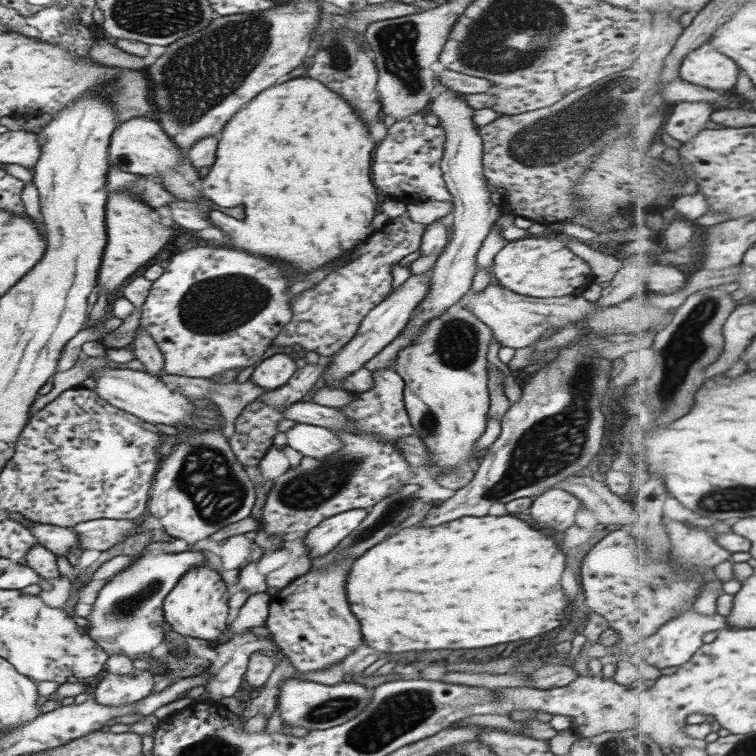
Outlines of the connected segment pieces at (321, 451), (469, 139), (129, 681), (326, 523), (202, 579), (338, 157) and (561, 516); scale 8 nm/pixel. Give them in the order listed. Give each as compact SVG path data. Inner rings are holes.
M294 423L284 434L287 437L286 446L320 462L342 445L331 430L320 426Z
M443 87L439 94L429 102L427 110L439 119L439 124L444 132L443 158L441 158L440 170L445 190L449 192L453 204L449 214L448 242L431 266L429 293L423 295L425 299L419 301L419 305L415 307L415 310L412 310L408 322L401 330L402 335L396 336L373 358L363 364L362 367L370 372L393 366L396 354L404 346L410 345L414 336L426 322L451 308L463 294L470 291L471 278L476 273L475 253L481 246L482 240L489 234L491 226L499 218L499 207L490 202L490 192L481 171L482 140L471 117L473 109L470 109L467 103L461 99L460 93L456 93L449 87Z
M133 668L132 674L115 676L107 674L94 687L93 701L103 706L125 706L137 702L151 693L156 677L147 670Z
M368 509L348 510L319 522L304 536L308 557L312 558L329 552L344 536L347 536L364 518Z
M207 565L191 567L165 596L161 604L164 622L171 630L187 638L215 644L227 636L228 593L219 573Z
M293 78L287 80L283 84L275 84L267 90L263 90L261 94L257 94L255 98L251 98L251 102L247 102L247 106L243 106L231 120L229 124L223 126L222 131L218 134L216 144L216 153L213 164L209 168L208 174L200 179L197 172L189 163L188 158L172 143L172 140L163 132L163 129L153 119L145 117L128 118L125 122L120 122L114 127L110 134L109 144L107 147L108 164L111 167L116 167L119 171L124 171L143 178L161 178L163 188L175 198L177 202L195 202L197 200L211 200L215 204L215 210L209 210L207 216L209 220L223 230L229 238L231 238L231 248L239 250L239 252L247 252L247 254L257 254L257 256L265 256L265 258L273 258L273 260L281 260L285 264L289 264L289 271L297 271L298 274L306 274L309 271L315 270L318 266L327 263L335 262L337 259L344 259L342 255L345 250L357 248L363 240L371 236L374 231L370 225L373 216L376 215L377 198L375 188L369 180L369 160L372 160L371 154L375 147L375 142L367 138L367 126L359 120L359 116L353 112L353 108L335 92L327 90L321 82L313 80L313 78ZM229 208L239 208L241 210L241 218L229 216L225 214Z
M553 486L532 500L529 516L543 528L563 532L565 528L574 524L573 516L579 505L578 498Z

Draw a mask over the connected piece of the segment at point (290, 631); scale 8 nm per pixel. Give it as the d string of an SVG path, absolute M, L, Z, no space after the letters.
M338 558L326 568L309 569L270 597L264 627L297 675L335 665L361 644L359 622L350 611L344 587L353 560Z

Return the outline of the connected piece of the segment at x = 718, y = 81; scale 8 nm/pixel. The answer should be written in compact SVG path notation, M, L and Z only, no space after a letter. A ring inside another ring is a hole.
M709 43L700 44L694 51L691 51L682 60L682 64L679 67L680 77L693 84L707 87L711 92L719 90L724 92L733 88L739 80L739 68L737 62L734 59L729 58L726 54L723 54L717 47Z

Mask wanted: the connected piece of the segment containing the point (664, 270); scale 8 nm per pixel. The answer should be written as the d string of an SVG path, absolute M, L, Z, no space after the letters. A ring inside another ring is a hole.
M656 262L648 268L648 290L653 293L673 294L688 281L687 276L675 268L675 264Z

